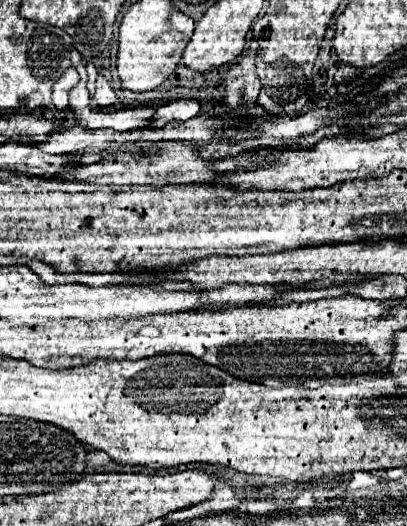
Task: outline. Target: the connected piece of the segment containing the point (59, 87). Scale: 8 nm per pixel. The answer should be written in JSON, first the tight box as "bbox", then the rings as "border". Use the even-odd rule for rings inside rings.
{"bbox":[53,66,79,110],"border":[[[71,66],[69,70],[65,70],[65,74],[61,74],[61,78],[53,84],[53,106],[57,110],[65,110],[69,106],[69,90],[73,86],[77,86],[79,82],[79,74],[77,70]]]}

